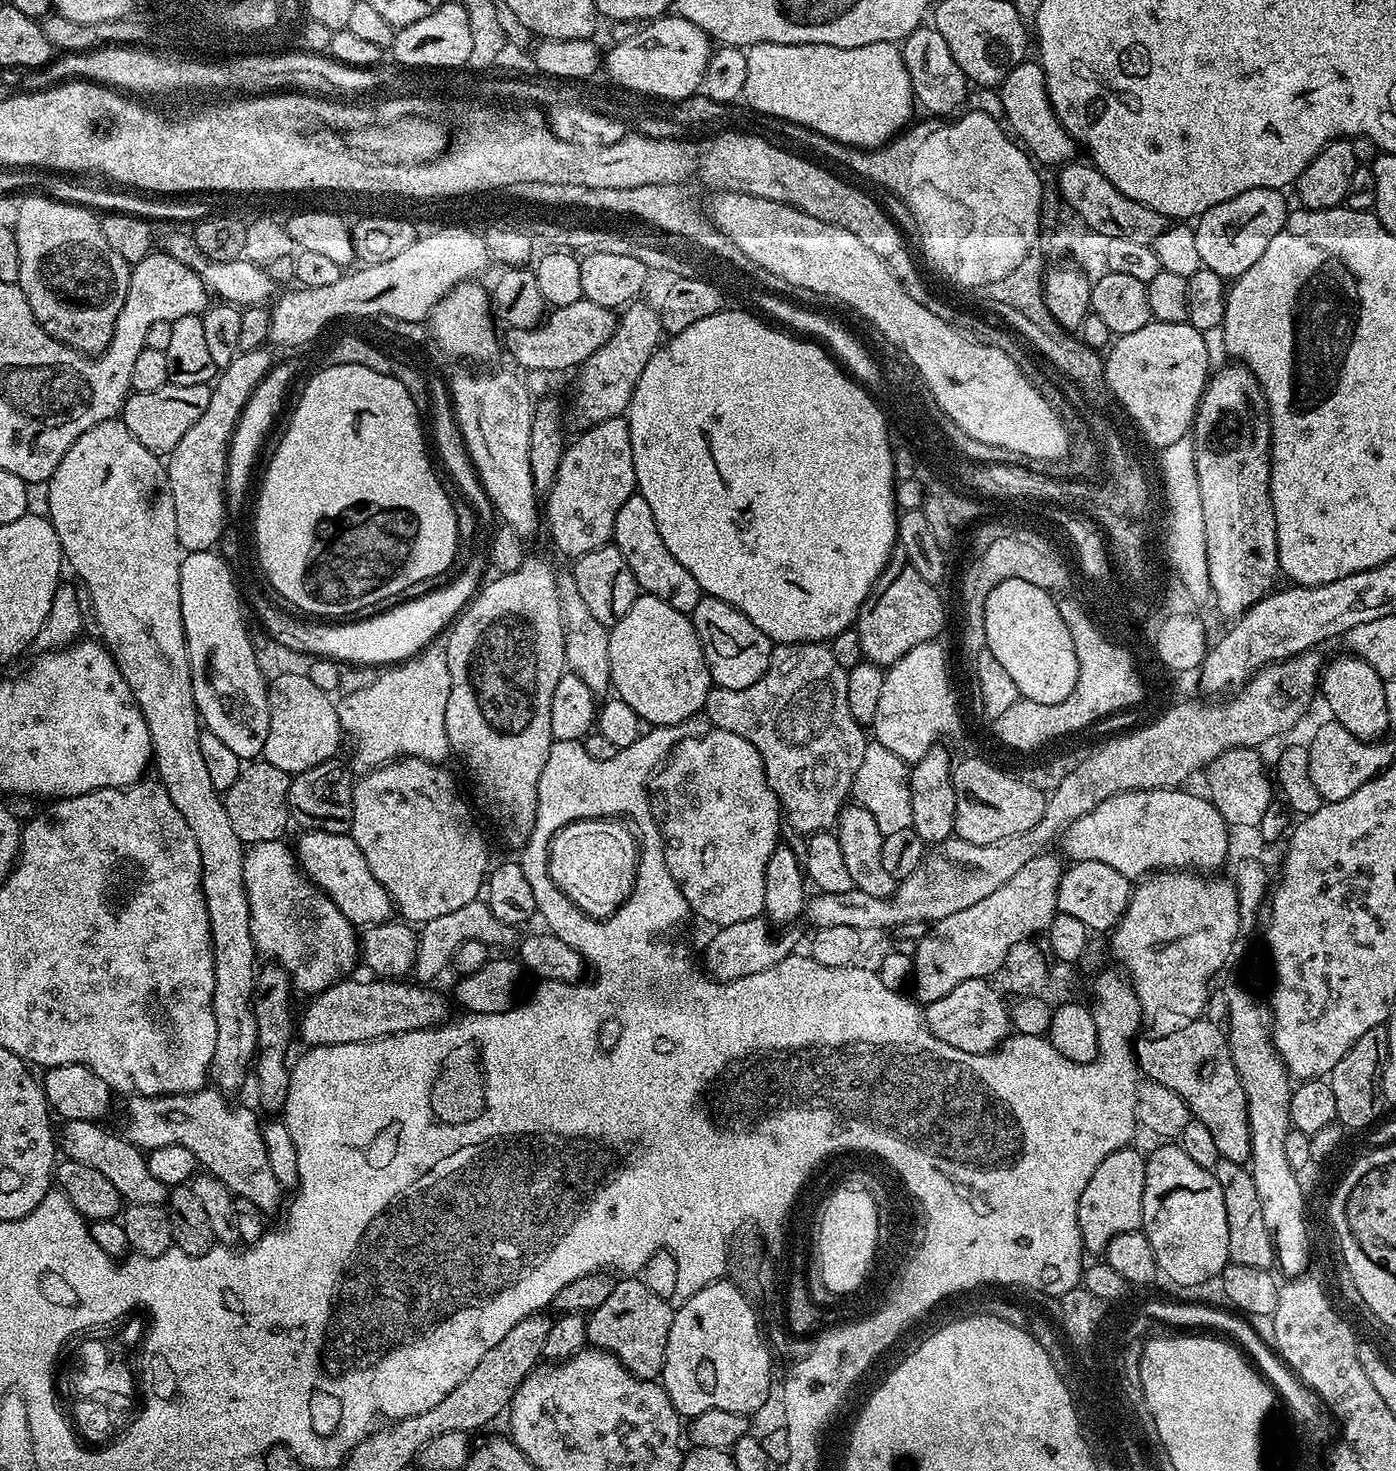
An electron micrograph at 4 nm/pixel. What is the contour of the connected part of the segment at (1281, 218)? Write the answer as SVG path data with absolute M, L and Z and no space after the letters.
M1255 188L1234 198L1226 198L1226 202L1218 202L1218 206L1202 213L1194 227L1203 267L1225 278L1246 274L1246 270L1250 270L1250 266L1262 258L1274 234L1278 234L1278 230L1282 230L1288 221L1290 205L1284 201L1284 195L1278 188Z

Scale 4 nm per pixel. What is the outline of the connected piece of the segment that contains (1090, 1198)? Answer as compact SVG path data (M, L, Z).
M1129 1146L1114 1150L1094 1170L1094 1178L1086 1182L1082 1198L1078 1198L1078 1226L1085 1253L1102 1254L1118 1234L1135 1232L1142 1225L1142 1190L1146 1186L1146 1156Z

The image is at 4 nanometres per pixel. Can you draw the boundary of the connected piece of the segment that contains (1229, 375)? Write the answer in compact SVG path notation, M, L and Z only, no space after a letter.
M1228 362L1211 373L1190 429L1190 439L1196 446L1198 490L1202 490L1202 515L1206 521L1210 592L1213 597L1216 595L1217 610L1227 618L1241 616L1252 604L1268 595L1273 591L1276 576L1281 575L1276 515L1270 498L1272 424L1267 411L1261 410L1263 408L1260 383L1252 371L1239 362Z

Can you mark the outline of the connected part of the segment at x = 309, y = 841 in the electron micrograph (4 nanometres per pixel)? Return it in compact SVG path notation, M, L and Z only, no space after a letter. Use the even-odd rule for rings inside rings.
M307 830L299 834L300 841L294 844L294 851L300 871L330 897L352 925L385 924L393 919L394 905L390 894L377 882L374 874L370 874L370 866L366 866L366 858L362 858L362 850L358 850L358 842L354 842L351 834Z

